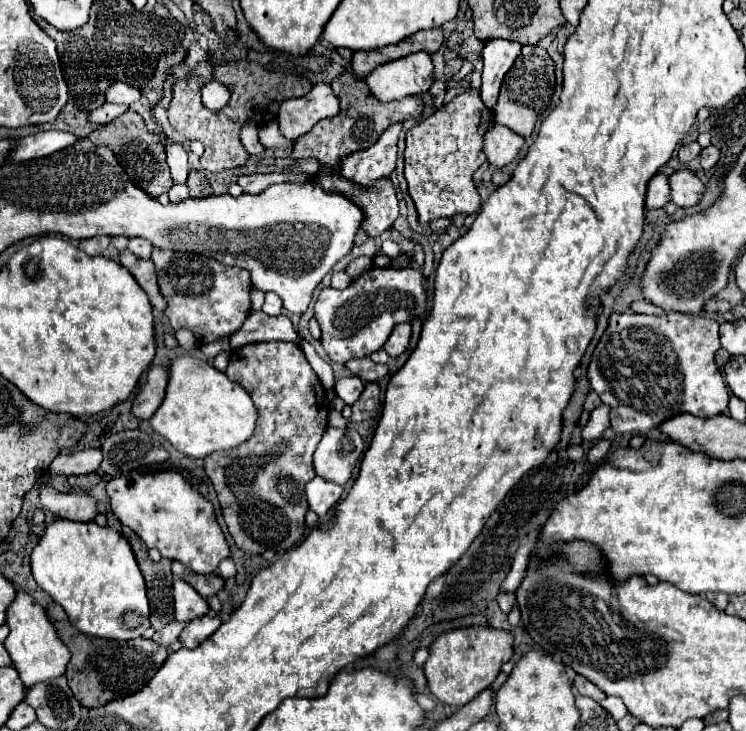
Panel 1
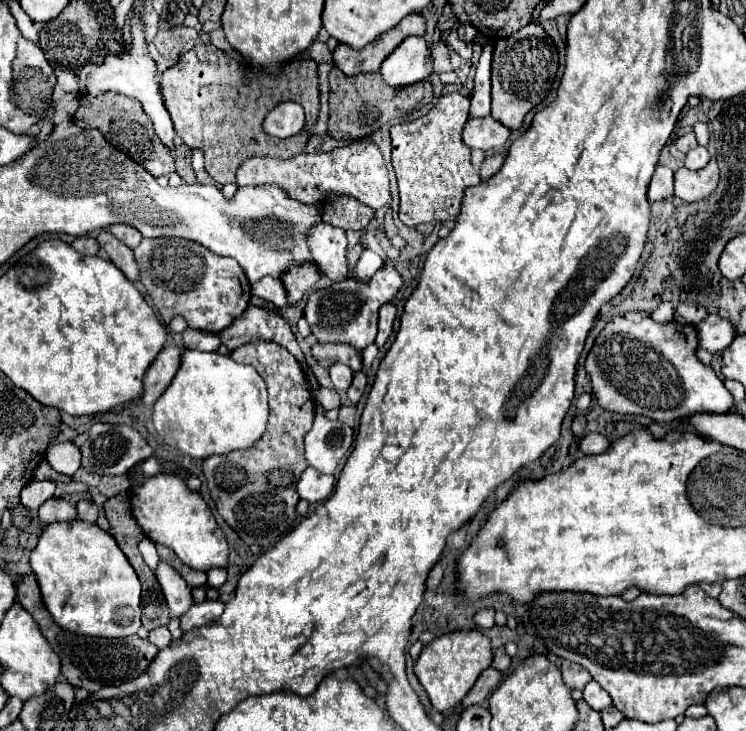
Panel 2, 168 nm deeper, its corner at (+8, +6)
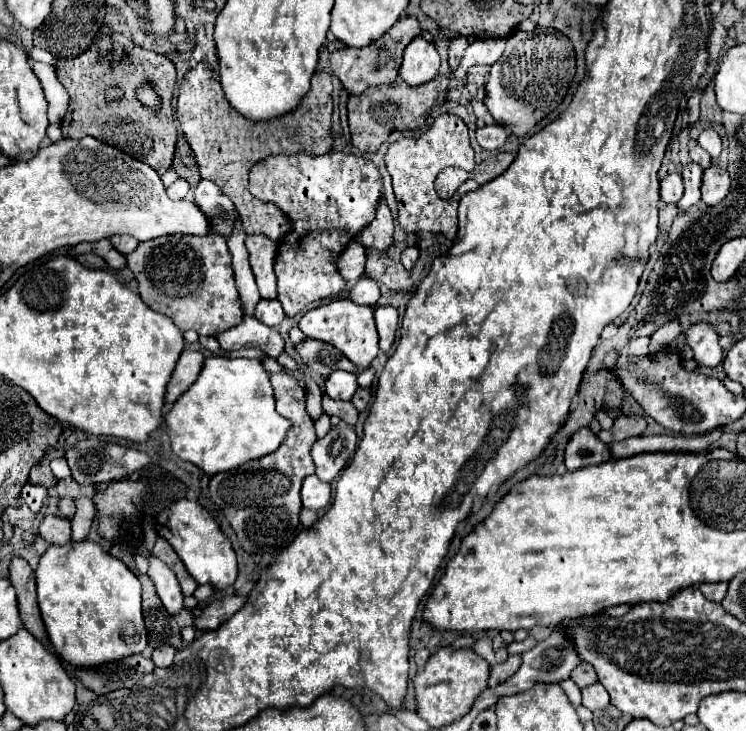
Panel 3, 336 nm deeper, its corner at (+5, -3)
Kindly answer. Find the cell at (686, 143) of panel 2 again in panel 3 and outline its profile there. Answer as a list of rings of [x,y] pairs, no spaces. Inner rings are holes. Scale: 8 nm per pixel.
[[[697,145],[697,147],[693,147],[693,149],[689,151],[689,157],[691,157],[691,161],[693,161],[693,163],[697,163],[703,171],[705,171],[705,169],[709,169],[709,167],[713,165],[711,155],[709,155],[705,149],[701,149],[699,145]]]

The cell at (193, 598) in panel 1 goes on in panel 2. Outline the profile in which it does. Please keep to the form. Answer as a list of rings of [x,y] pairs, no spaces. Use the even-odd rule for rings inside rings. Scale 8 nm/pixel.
[[[160,562],[156,568],[156,578],[162,586],[166,604],[174,618],[180,618],[184,612],[188,612],[194,606],[192,588],[182,580],[182,576],[172,566],[168,566],[166,562]]]

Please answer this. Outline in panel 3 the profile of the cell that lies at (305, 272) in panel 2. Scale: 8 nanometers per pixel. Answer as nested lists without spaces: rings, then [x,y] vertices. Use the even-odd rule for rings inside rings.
[[[329,151],[325,155],[273,155],[253,165],[249,175],[249,191],[253,193],[253,197],[277,205],[291,221],[291,231],[279,241],[275,257],[277,299],[281,301],[285,315],[295,317],[307,305],[339,295],[347,283],[337,271],[337,259],[341,251],[359,235],[359,231],[373,221],[375,205],[379,203],[379,197],[383,197],[383,181],[373,161],[337,151]]]

